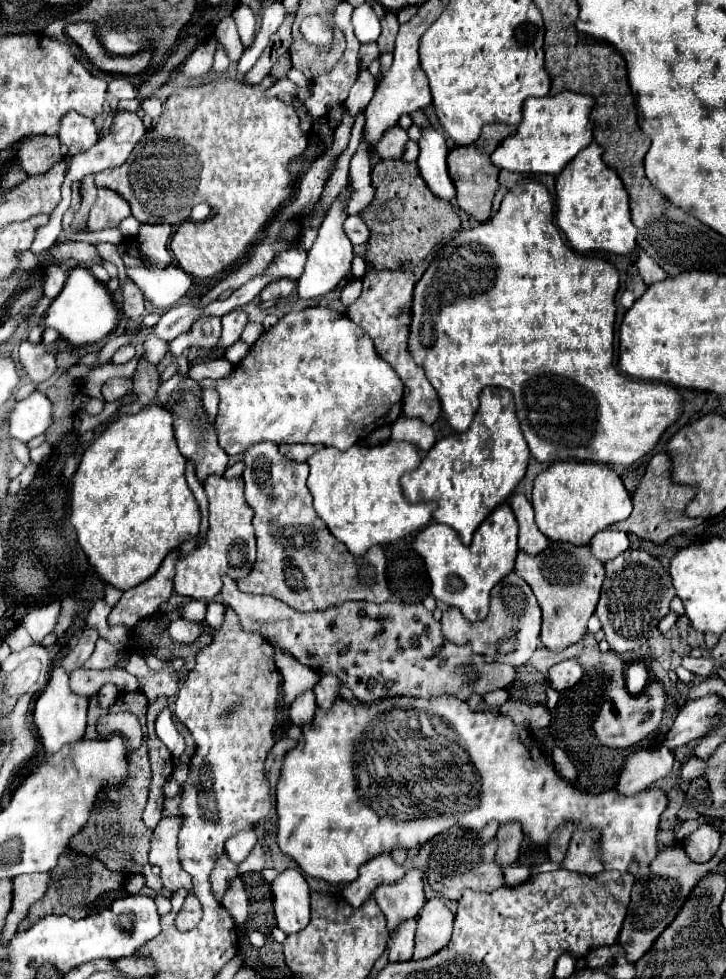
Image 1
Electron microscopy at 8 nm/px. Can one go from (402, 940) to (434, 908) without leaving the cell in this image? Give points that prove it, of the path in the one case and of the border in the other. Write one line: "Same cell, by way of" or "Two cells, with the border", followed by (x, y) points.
Two cells, with the border (412, 960), (418, 918)

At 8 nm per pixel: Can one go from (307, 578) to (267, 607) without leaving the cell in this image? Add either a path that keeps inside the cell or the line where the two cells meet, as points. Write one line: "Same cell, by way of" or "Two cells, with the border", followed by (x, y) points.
Two cells, with the border (237, 582), (237, 587), (245, 593), (274, 597), (286, 603), (291, 609), (296, 609), (300, 612), (325, 610), (347, 601), (383, 603)

